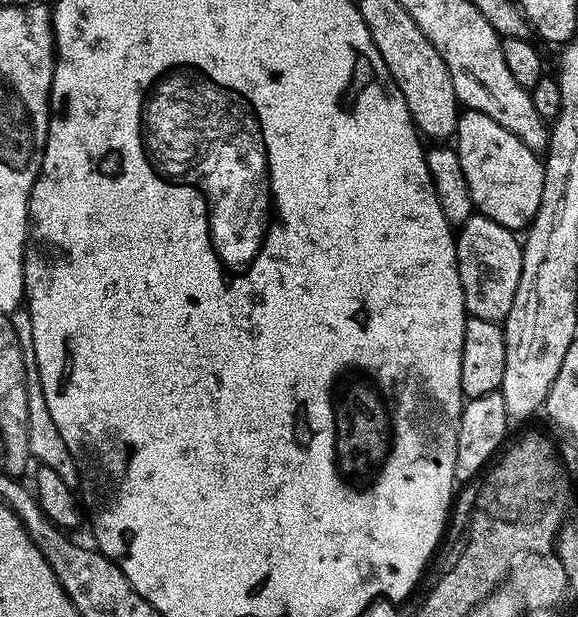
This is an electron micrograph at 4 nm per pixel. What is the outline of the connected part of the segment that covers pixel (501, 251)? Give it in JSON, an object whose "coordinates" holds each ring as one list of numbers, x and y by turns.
{"coordinates":[[475,212,457,231,456,256,467,315,505,323,508,312,512,312,512,300,516,300,516,284,520,284,522,242,519,235]]}

